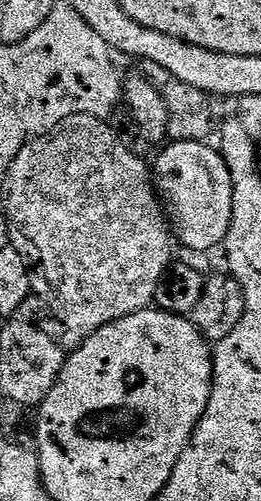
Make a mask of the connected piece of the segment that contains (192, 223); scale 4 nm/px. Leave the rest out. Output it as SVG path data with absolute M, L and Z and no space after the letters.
M177 140L168 143L163 150L155 164L153 160L153 183L174 239L178 243L180 240L191 252L207 252L218 244L220 247L226 241L233 218L234 188L218 147L201 140Z

